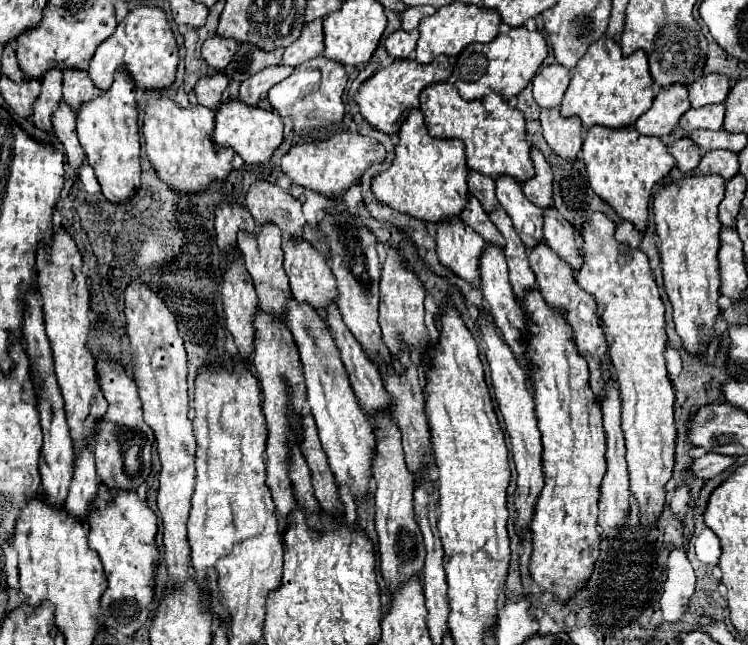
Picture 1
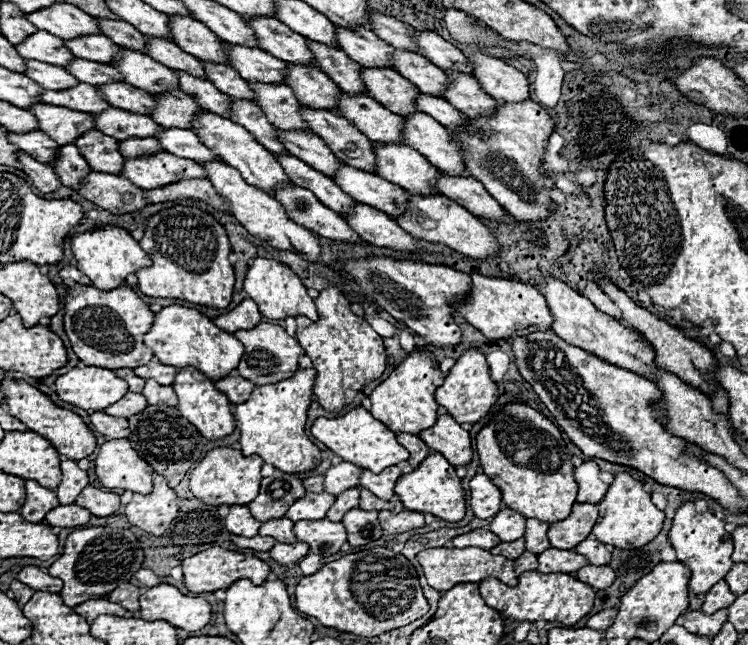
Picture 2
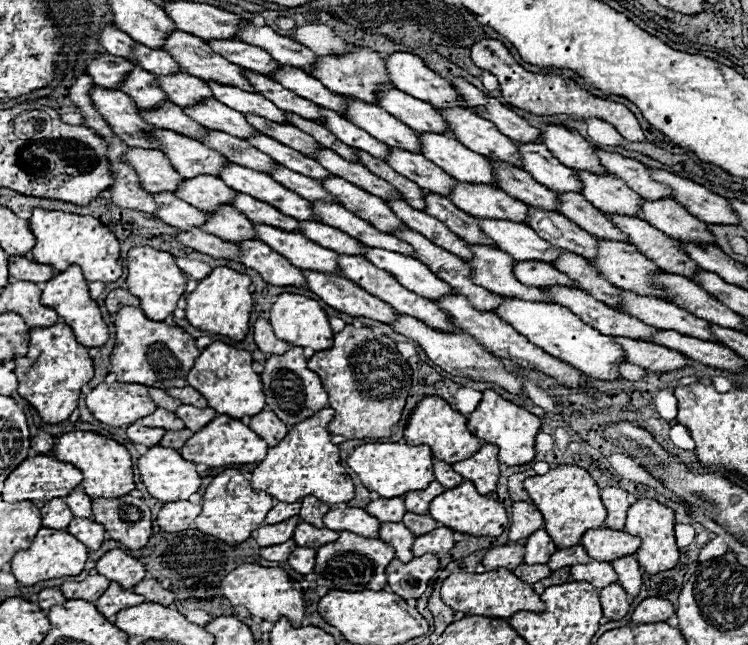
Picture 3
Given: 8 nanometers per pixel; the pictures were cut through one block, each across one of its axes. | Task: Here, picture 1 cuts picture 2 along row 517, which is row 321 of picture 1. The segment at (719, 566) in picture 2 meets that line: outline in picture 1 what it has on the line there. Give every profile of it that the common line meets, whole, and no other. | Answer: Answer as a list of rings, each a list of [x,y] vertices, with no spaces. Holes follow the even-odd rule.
[[[694,174],[662,184],[654,196],[654,224],[656,236],[660,240],[660,260],[664,270],[664,288],[674,308],[676,332],[690,354],[700,352],[698,328],[704,326],[706,340],[714,336],[718,308],[718,232],[722,224],[718,222],[718,204],[724,196],[724,178],[716,174]]]

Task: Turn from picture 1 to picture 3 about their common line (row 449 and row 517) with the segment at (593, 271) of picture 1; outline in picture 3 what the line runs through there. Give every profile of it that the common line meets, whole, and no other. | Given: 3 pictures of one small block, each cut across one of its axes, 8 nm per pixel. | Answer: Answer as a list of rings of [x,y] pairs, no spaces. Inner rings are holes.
[[[650,498],[638,500],[636,504],[632,504],[628,508],[624,530],[642,540],[642,546],[636,550],[636,558],[648,574],[662,572],[662,570],[674,568],[678,564],[678,546],[676,546],[676,538],[674,538],[674,510],[662,506],[656,500],[650,500]]]

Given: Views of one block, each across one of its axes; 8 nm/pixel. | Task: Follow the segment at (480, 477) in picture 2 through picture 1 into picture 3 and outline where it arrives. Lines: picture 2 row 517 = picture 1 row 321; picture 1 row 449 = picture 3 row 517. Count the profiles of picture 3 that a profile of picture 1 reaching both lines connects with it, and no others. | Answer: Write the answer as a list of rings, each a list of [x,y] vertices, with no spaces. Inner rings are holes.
[[[514,502],[512,506],[512,524],[510,524],[510,540],[528,538],[532,532],[542,528],[542,514],[534,508],[532,502]]]

